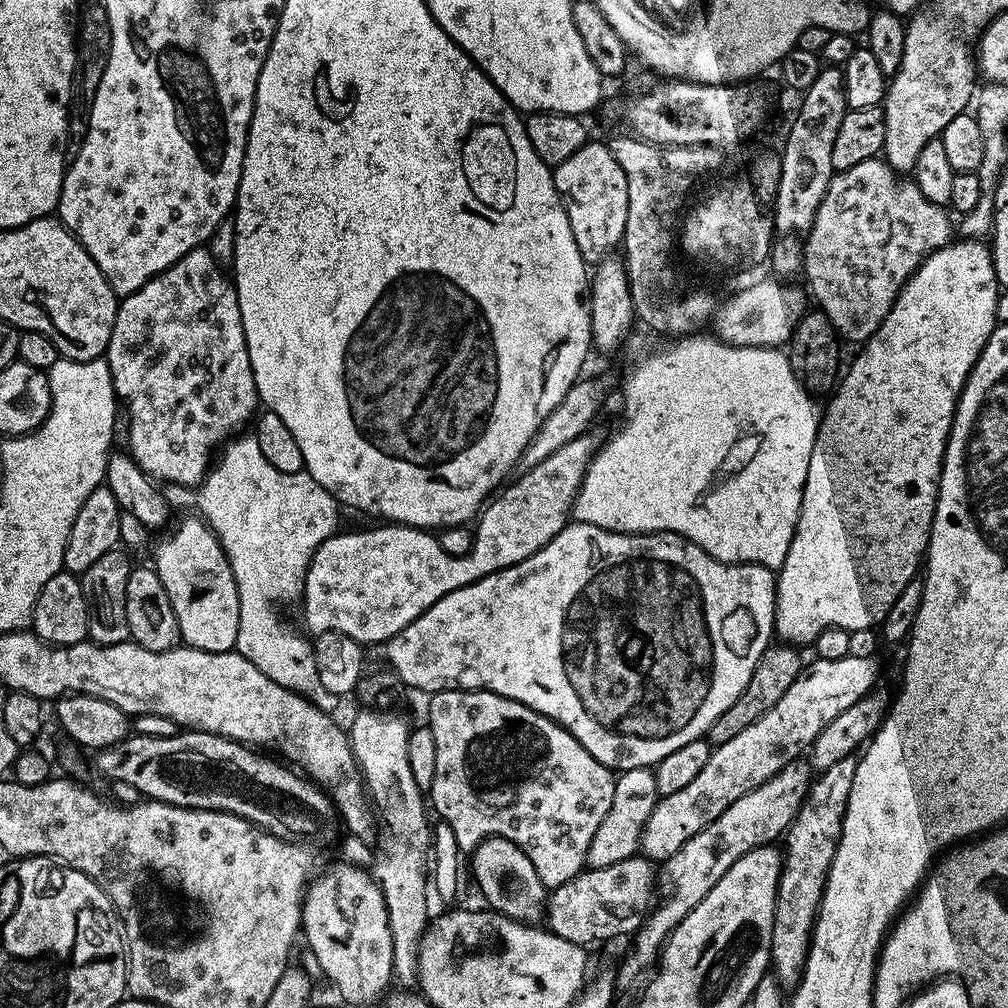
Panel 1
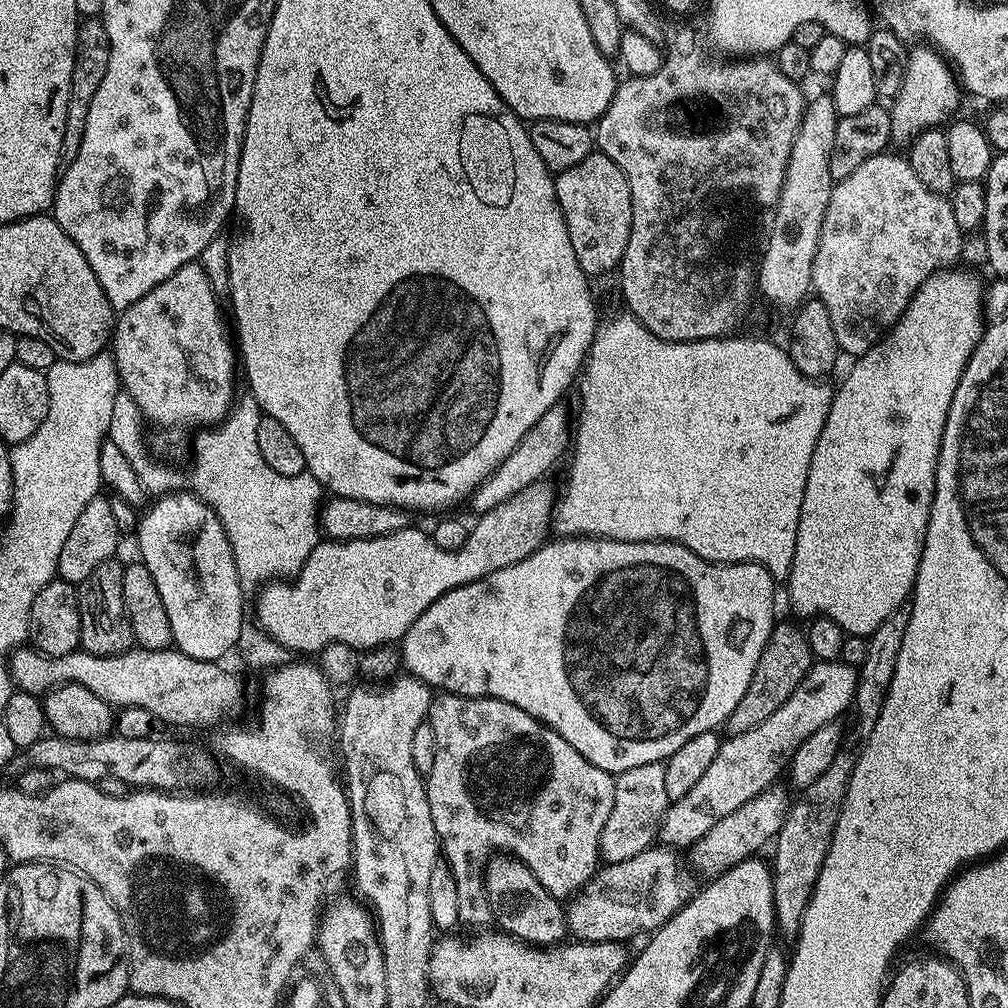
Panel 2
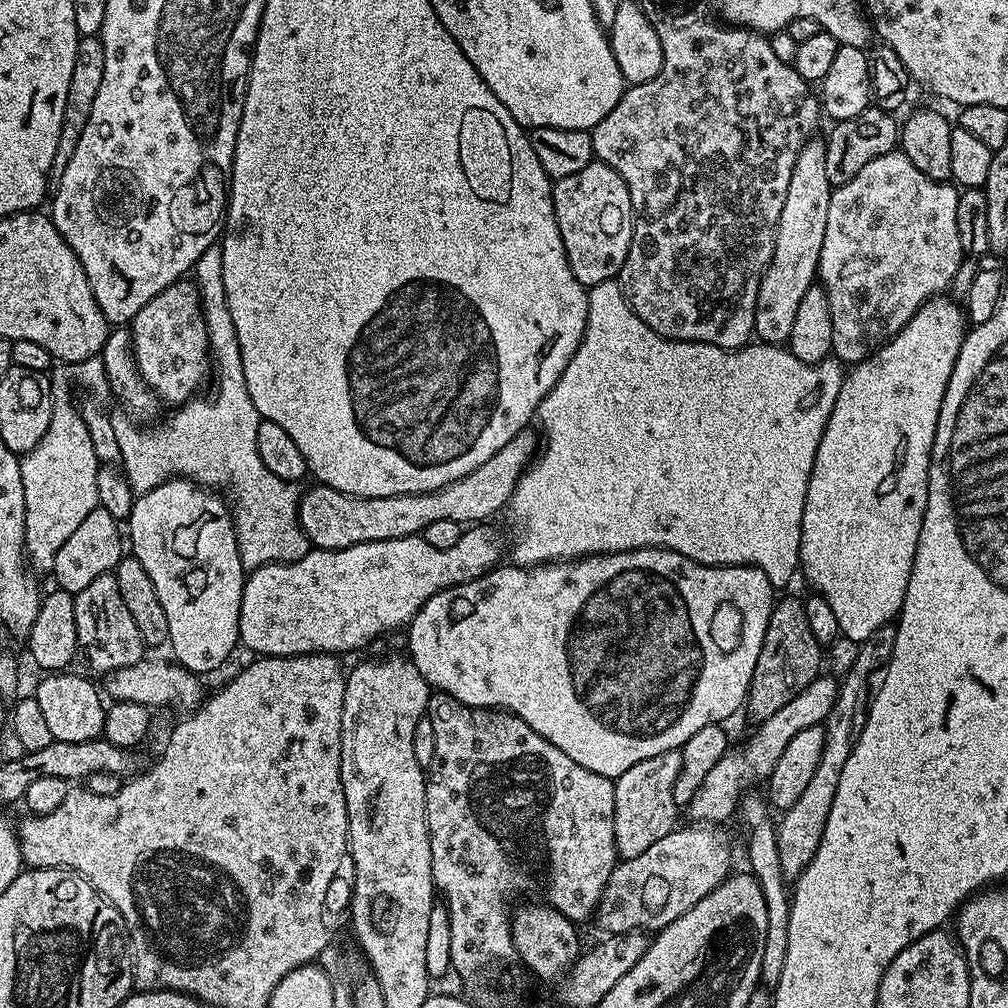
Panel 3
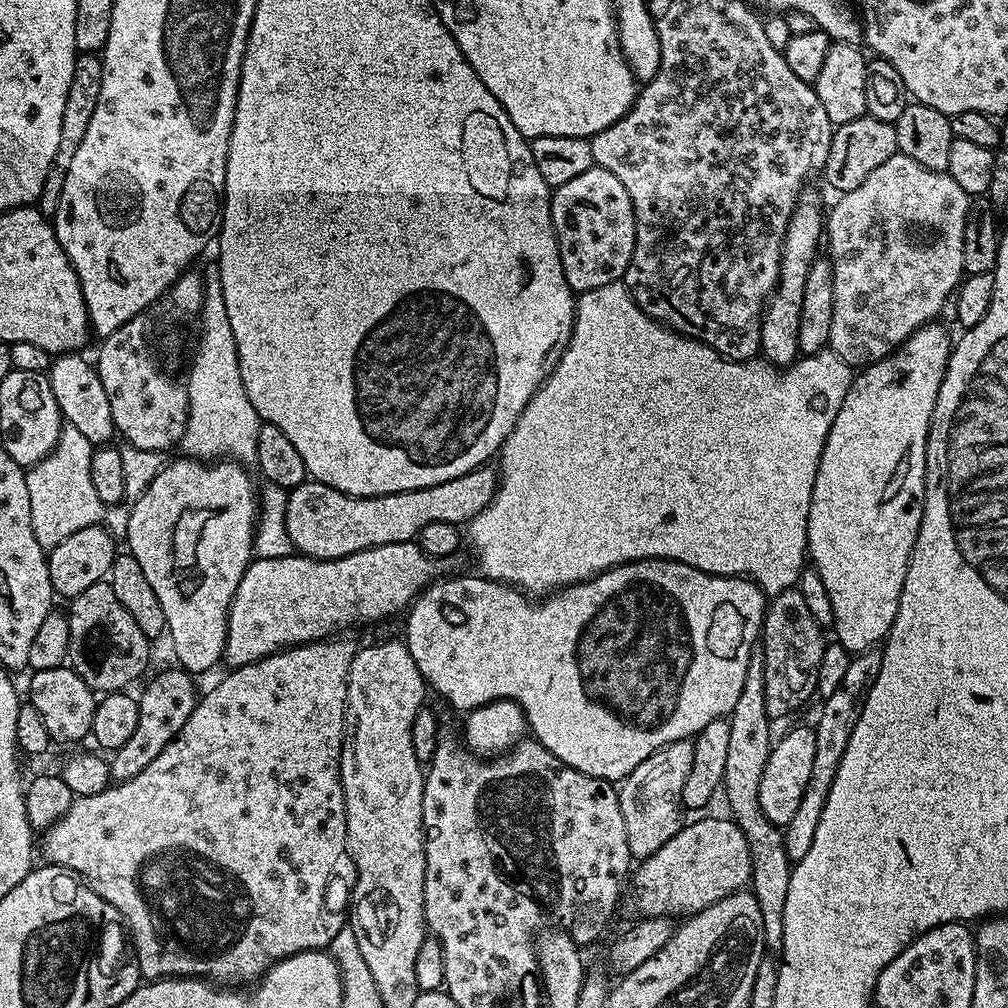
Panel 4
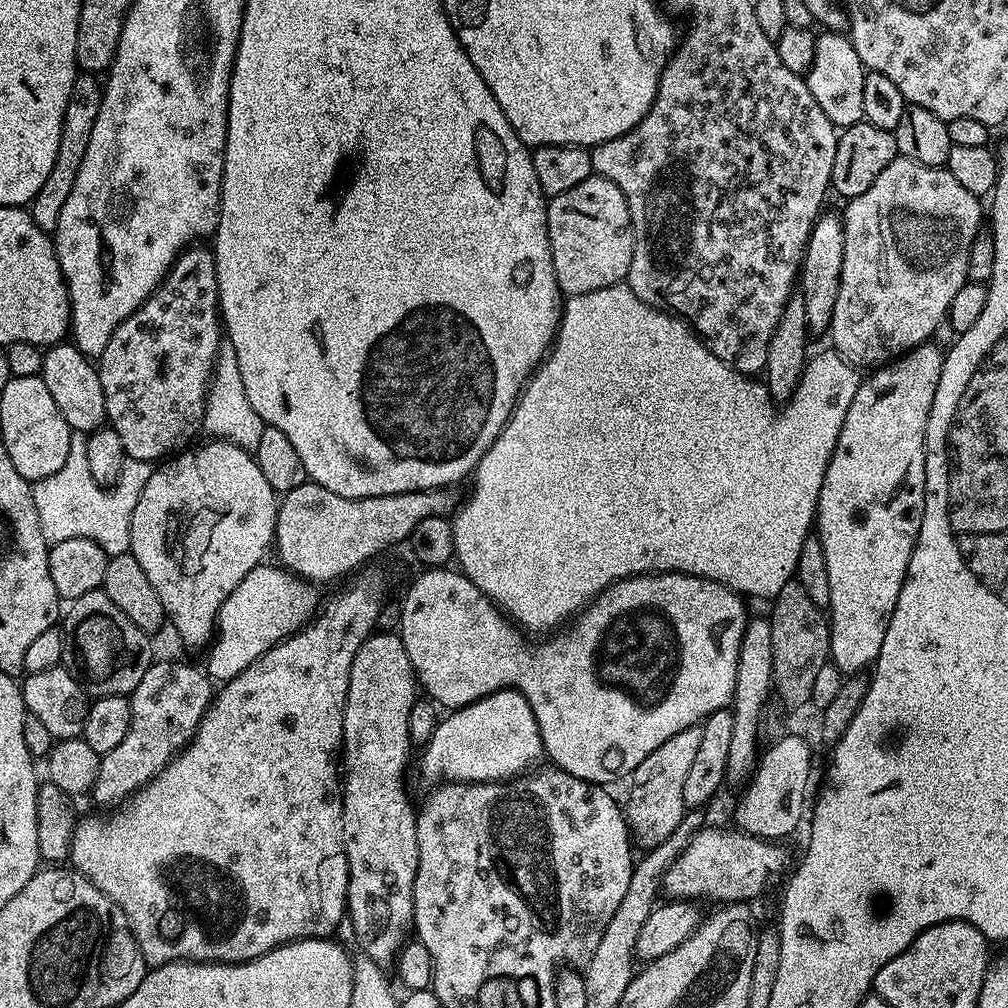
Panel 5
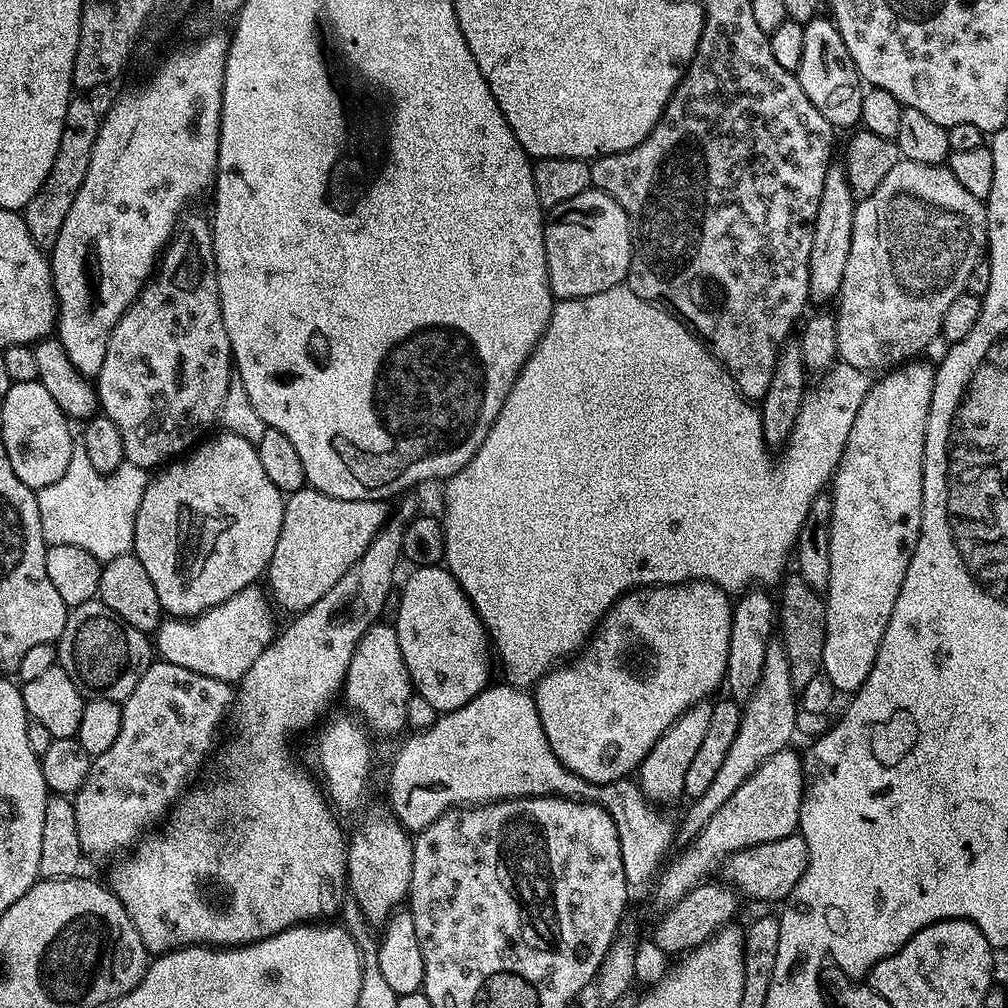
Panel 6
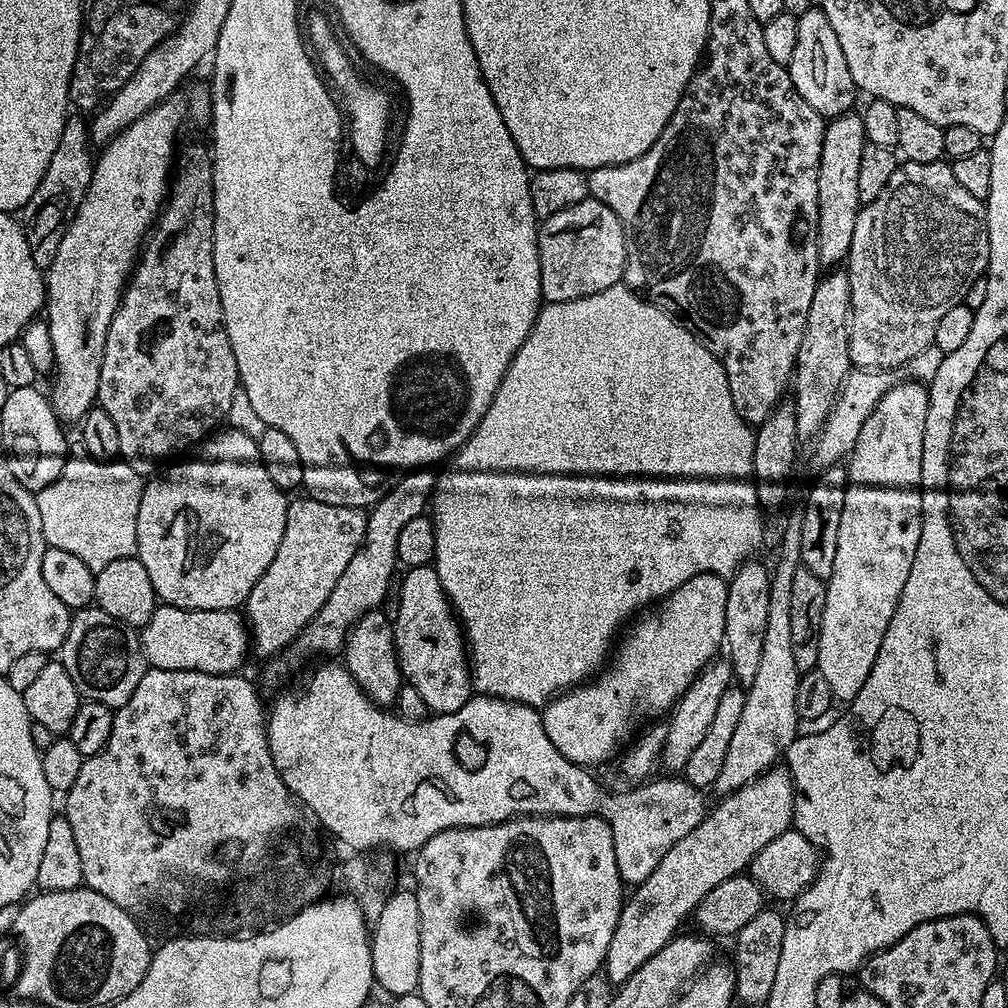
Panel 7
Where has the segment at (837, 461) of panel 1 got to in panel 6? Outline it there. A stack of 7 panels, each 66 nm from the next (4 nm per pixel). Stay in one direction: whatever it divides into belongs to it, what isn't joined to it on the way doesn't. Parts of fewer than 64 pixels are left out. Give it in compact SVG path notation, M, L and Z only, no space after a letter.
M905 362L891 370L885 371L879 377L880 381L873 383L868 389L866 398L862 402L862 406L858 406L858 416L854 418L854 426L850 426L850 438L846 438L846 450L842 450L842 458L836 467L836 473L830 481L830 495L832 497L832 517L830 518L830 582L826 593L826 638L824 639L824 649L822 650L822 669L823 675L828 677L828 681L836 687L837 693L854 694L862 686L862 682L866 682L866 678L870 674L870 670L874 666L874 662L878 658L878 646L882 646L882 638L886 634L886 622L890 622L890 614L894 614L894 602L898 602L898 590L902 590L902 578L906 578L906 566L910 566L910 558L916 549L916 543L920 537L920 527L922 526L922 478L924 477L924 439L926 438L926 422L930 414L930 402L934 398L934 382L936 381L936 368L931 363L916 364L920 362Z

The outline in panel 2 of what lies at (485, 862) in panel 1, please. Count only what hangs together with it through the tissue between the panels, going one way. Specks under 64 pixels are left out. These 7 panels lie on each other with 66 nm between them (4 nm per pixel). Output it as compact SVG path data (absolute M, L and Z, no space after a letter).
M497 854L489 860L484 867L484 895L498 921L499 931L508 933L515 940L537 946L555 946L569 935L565 905L551 896L546 886L542 886L516 856Z

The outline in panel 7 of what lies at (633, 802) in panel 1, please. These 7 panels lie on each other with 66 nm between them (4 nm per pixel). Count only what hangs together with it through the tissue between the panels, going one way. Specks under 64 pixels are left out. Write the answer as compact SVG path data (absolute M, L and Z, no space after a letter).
M714 658L705 668L696 675L696 680L686 691L680 695L671 709L672 721L666 724L668 733L664 739L664 745L660 751L659 763L664 764L672 774L683 773L686 762L690 760L690 754L694 752L694 746L702 742L714 713L718 710L718 702L722 702L722 694L733 683L732 664L726 658Z

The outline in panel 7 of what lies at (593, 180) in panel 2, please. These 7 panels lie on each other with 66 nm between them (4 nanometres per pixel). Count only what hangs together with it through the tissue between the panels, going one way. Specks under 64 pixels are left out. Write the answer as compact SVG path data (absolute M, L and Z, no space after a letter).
M589 198L574 206L566 206L566 210L558 210L558 214L543 217L539 221L536 237L540 263L540 294L549 304L570 302L574 298L598 294L624 279L624 267L628 261L628 239L624 236L624 227L618 214L614 214L614 210L610 210L610 206L602 202Z

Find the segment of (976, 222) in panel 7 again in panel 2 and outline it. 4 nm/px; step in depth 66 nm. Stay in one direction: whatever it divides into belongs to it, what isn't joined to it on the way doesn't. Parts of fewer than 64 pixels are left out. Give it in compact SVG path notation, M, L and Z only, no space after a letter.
M881 154L874 158L866 158L866 162L862 162L862 166L858 166L858 170L854 170L854 174L850 174L850 178L833 183L830 206L826 210L826 218L822 222L822 234L818 238L818 254L814 254L812 292L815 299L821 300L826 306L826 311L830 314L830 326L834 326L834 334L840 351L845 357L848 355L848 358L858 357L866 350L873 348L884 337L885 332L890 331L900 320L900 316L914 298L916 291L922 286L922 282L926 282L926 278L930 278L936 272L953 267L959 261L956 259L960 256L962 233L958 222L954 222L951 199L947 195L922 186L918 174L914 174L914 170L908 165L907 159L903 155L888 155Z

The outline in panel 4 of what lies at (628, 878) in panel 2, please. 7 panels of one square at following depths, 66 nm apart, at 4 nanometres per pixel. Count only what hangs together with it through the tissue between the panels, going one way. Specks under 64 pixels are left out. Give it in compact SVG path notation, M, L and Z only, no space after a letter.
M704 816L693 824L685 823L662 850L654 850L654 854L639 861L631 873L630 885L636 891L636 908L641 917L687 918L741 891L751 879L752 858L746 834L731 818Z

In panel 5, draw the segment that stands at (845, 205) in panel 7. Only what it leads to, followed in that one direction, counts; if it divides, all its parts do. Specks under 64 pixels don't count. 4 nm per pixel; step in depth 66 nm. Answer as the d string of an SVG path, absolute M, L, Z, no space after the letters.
M829 210L816 217L808 245L804 247L804 259L800 262L798 296L804 301L809 333L827 333L834 318L834 302L838 302L838 286L842 278L842 246L844 245L844 221Z

